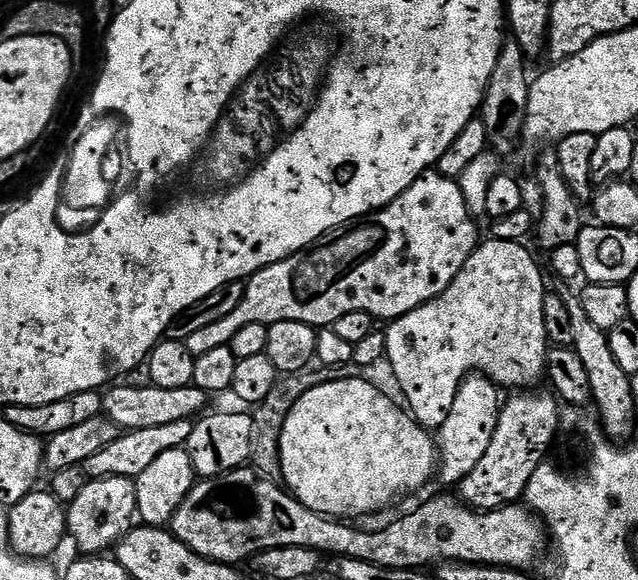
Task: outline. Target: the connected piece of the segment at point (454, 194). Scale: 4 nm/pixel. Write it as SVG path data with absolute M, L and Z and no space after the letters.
M438 172L423 174L384 210L377 210L358 222L333 230L326 240L320 240L277 264L269 264L269 268L261 268L261 272L246 279L237 308L233 308L229 316L193 332L193 336L186 341L189 352L196 358L212 348L230 346L233 336L245 328L245 324L269 327L274 322L293 320L316 328L330 328L334 322L341 320L341 316L345 316L345 312L369 312L376 320L394 320L405 316L421 308L421 304L441 296L441 292L453 284L457 272L465 268L465 260L469 260L481 241L475 222L456 179Z

